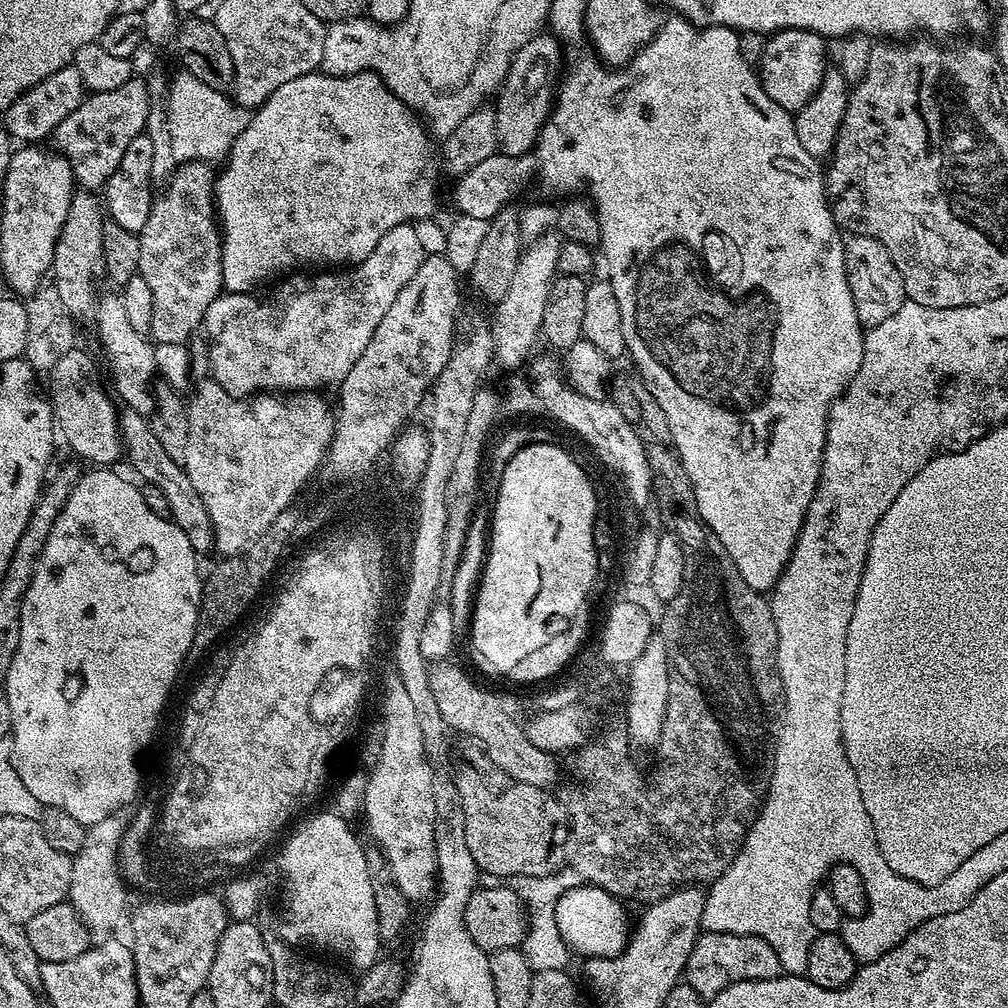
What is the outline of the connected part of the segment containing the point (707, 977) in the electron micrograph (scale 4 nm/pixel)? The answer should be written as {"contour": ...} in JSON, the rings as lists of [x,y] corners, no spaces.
{"contour":[[[701,931],[694,942],[694,950],[690,950],[683,979],[707,1002],[722,994],[722,990],[734,982],[769,980],[781,975],[781,972],[778,954],[762,937]]]}

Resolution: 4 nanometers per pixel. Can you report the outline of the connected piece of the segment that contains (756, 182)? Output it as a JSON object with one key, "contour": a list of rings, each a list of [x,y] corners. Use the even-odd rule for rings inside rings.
{"contour":[[[672,14],[661,23],[659,30],[656,31],[656,37],[629,64],[617,67],[615,70],[601,63],[591,51],[588,51],[589,53],[578,53],[569,64],[567,61],[566,75],[559,81],[558,91],[554,96],[552,113],[548,115],[548,121],[542,126],[540,136],[536,139],[535,148],[527,152],[525,156],[506,156],[503,154],[491,156],[490,158],[486,158],[486,162],[482,162],[478,166],[470,169],[463,178],[457,179],[455,181],[455,211],[462,215],[469,215],[489,221],[492,217],[497,216],[503,208],[509,207],[513,203],[512,199],[535,176],[540,179],[542,187],[549,188],[552,192],[580,194],[583,188],[588,188],[589,194],[592,195],[590,200],[594,205],[594,211],[598,218],[598,226],[600,227],[598,252],[599,255],[600,252],[604,255],[604,264],[608,267],[606,279],[609,286],[614,290],[614,298],[618,298],[618,311],[622,313],[622,338],[624,339],[624,347],[627,355],[629,357],[632,355],[632,360],[636,363],[636,368],[640,371],[641,378],[644,379],[641,381],[658,398],[658,403],[662,406],[663,413],[666,414],[666,419],[670,426],[670,434],[672,435],[670,444],[676,455],[680,457],[682,466],[694,486],[696,505],[700,511],[700,516],[706,522],[706,526],[710,526],[710,530],[714,530],[714,534],[718,534],[718,542],[722,542],[722,546],[726,546],[726,554],[730,554],[734,566],[738,566],[742,578],[746,578],[746,586],[750,586],[756,592],[768,594],[771,593],[773,586],[778,582],[780,575],[784,573],[784,568],[788,564],[790,554],[796,545],[798,534],[802,530],[802,522],[806,518],[806,510],[816,493],[816,484],[820,480],[820,467],[824,461],[828,411],[832,409],[833,402],[847,390],[850,382],[858,374],[858,366],[862,362],[862,354],[864,353],[864,337],[866,332],[865,329],[860,327],[858,314],[854,310],[854,298],[850,294],[850,286],[846,278],[846,266],[844,265],[845,241],[842,239],[841,229],[836,227],[831,210],[828,209],[828,198],[824,195],[824,172],[822,171],[821,165],[820,168],[816,165],[819,164],[817,157],[806,154],[806,150],[802,147],[802,142],[798,142],[796,121],[793,113],[786,111],[782,106],[778,106],[778,102],[774,102],[774,98],[770,98],[770,94],[764,92],[764,87],[760,85],[759,75],[754,71],[753,65],[748,64],[746,58],[742,58],[742,54],[740,53],[740,38],[741,33],[737,32],[735,28],[723,28],[722,26],[697,28],[696,25],[691,24],[683,16]]]}

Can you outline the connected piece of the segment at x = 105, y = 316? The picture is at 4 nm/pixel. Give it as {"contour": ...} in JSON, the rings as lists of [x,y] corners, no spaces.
{"contour":[[[119,295],[99,297],[94,309],[95,320],[104,356],[108,359],[108,368],[112,371],[112,380],[121,396],[119,399],[124,399],[123,403],[138,414],[151,417],[156,410],[156,397],[152,388],[152,376],[154,378],[156,372],[153,341],[145,333],[134,330],[134,326],[126,318],[126,306],[122,306]]]}

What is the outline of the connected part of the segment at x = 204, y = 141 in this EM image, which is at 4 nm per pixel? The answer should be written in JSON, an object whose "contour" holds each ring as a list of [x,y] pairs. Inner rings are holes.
{"contour":[[[183,70],[177,73],[167,85],[166,99],[171,145],[176,161],[183,161],[191,148],[201,148],[204,152],[212,152],[215,148],[231,148],[242,130],[246,130],[250,119],[249,109],[237,106],[221,89],[206,86],[206,82],[198,82],[194,74]]]}

